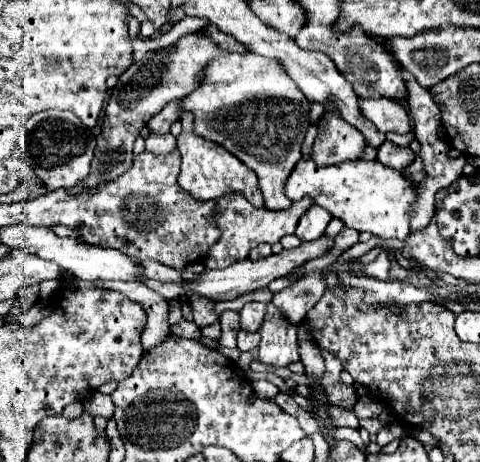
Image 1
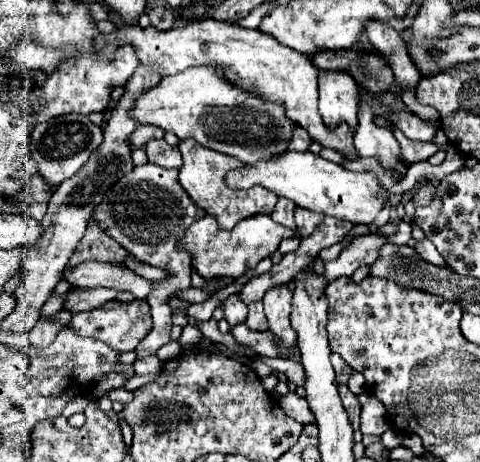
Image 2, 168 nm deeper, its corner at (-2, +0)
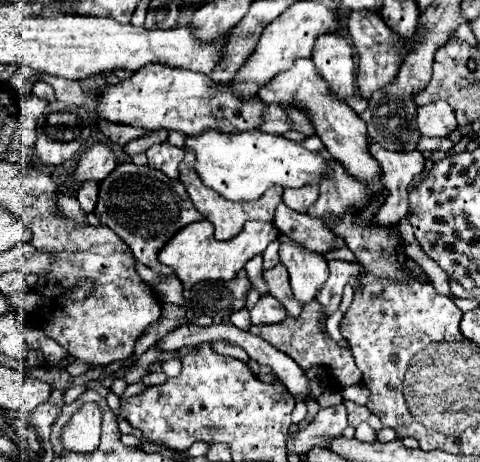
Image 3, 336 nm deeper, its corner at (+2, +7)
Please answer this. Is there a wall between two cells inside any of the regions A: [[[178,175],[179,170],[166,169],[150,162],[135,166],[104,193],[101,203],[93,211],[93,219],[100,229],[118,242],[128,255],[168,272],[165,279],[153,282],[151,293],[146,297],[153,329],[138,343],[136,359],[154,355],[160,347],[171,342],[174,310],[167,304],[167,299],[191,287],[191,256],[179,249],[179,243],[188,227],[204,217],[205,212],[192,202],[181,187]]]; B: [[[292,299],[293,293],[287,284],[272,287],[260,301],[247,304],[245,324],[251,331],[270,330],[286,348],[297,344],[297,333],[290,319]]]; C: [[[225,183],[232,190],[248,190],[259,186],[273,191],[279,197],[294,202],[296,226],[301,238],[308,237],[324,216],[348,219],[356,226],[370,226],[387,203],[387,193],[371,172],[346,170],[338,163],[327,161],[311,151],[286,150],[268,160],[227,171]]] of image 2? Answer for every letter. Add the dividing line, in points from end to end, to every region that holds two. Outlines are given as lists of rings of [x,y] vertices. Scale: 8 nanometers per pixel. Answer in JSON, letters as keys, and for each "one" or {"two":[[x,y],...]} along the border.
{"A":"one","B":{"two":[[261,299],[264,314],[269,329]]},"C":{"two":[[297,206],[319,211],[324,215]]}}

